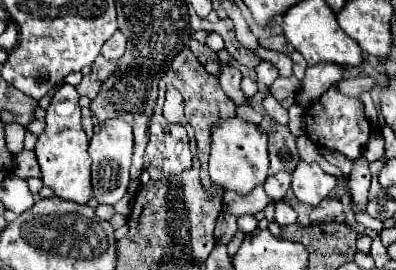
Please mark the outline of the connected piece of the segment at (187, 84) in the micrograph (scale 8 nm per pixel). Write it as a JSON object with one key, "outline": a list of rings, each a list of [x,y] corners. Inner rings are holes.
{"outline":[[[184,47],[172,61],[170,69],[166,71],[166,75],[162,77],[166,83],[170,83],[172,87],[176,87],[182,95],[184,95],[184,103],[186,103],[186,119],[194,129],[194,137],[196,137],[196,147],[198,147],[198,159],[202,165],[202,185],[210,187],[210,177],[208,177],[208,153],[210,153],[210,131],[212,127],[218,125],[218,121],[234,117],[236,115],[236,105],[234,101],[230,101],[224,91],[218,85],[218,77],[210,75],[204,65],[198,61],[198,57]]]}

